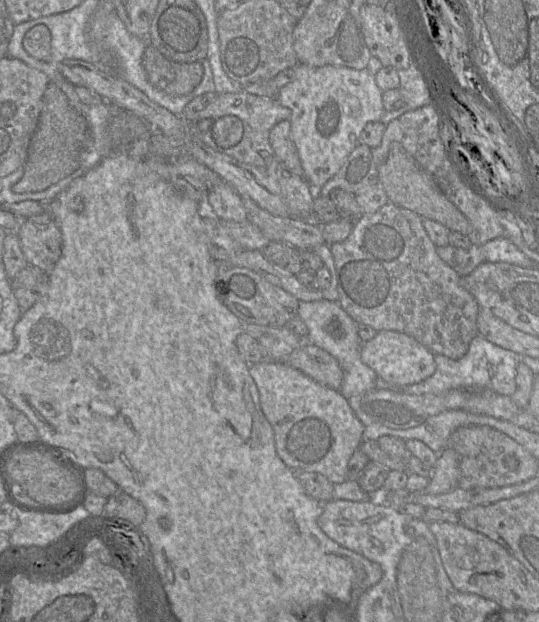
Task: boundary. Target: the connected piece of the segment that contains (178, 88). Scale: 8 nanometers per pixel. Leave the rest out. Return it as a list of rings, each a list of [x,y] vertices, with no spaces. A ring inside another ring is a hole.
[[[149,43],[143,54],[143,66],[148,81],[172,97],[191,93],[201,82],[204,73],[201,62],[173,62]]]

